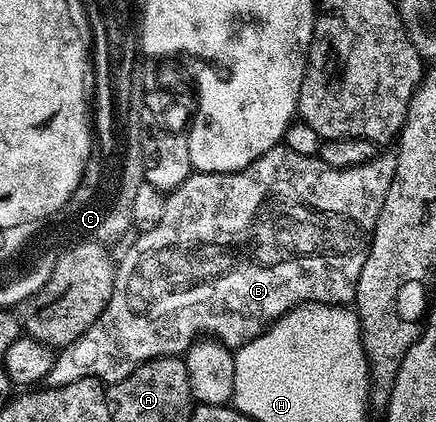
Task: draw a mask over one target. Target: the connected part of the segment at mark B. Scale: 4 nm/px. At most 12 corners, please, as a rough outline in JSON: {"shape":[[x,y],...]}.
{"shape":[[395,154],[166,195],[46,383],[355,301]]}

